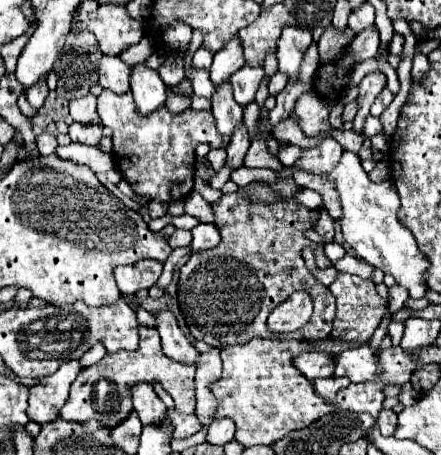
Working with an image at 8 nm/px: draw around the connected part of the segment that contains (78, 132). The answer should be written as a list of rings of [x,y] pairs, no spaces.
[[[71,123],[69,125],[69,137],[71,137],[71,141],[87,143],[87,145],[99,145],[101,131],[103,131],[101,123],[89,123],[89,125]]]

